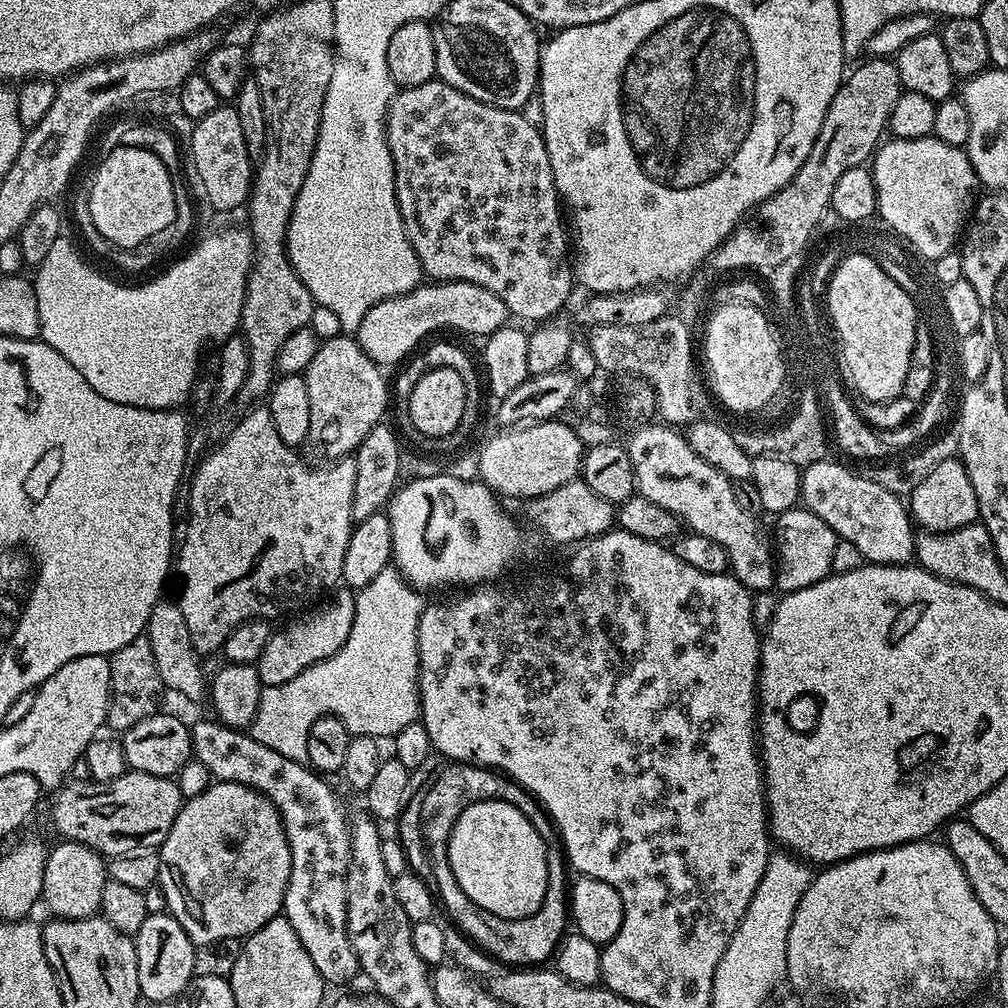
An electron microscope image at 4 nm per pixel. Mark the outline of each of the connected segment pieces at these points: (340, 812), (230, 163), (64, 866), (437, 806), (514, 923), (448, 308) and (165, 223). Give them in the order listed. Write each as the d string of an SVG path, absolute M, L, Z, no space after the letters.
M215 718L200 720L191 725L192 755L202 762L206 770L217 780L234 782L247 788L261 792L278 810L280 821L286 834L286 842L290 846L290 878L284 895L282 914L294 926L294 934L298 934L302 946L306 946L306 954L310 954L310 962L314 962L314 970L323 978L325 985L348 984L355 976L361 975L360 963L354 954L354 946L350 946L348 927L346 926L346 878L348 864L352 861L352 834L350 831L350 812L344 809L340 796L327 784L321 773L313 770L307 763L290 762L290 758L278 754L278 750L270 750L270 746L262 746L247 731L238 728L227 728Z
M221 106L215 108L206 118L195 121L192 132L192 164L196 167L196 176L204 187L204 196L220 212L228 212L247 201L252 191L254 161L249 158L246 150L246 138L242 134L242 122L238 122L235 107Z
M64 840L56 849L48 852L48 861L44 864L44 894L42 904L52 911L53 917L62 920L77 920L99 913L102 902L102 886L106 879L106 860L99 852L85 844L75 844L72 840Z
M454 762L447 765L431 784L420 804L420 832L424 846L428 852L429 863L441 863L447 859L450 834L453 832L454 822L466 806L476 801L488 800L490 792L496 792L498 786L504 789L500 780L490 780L490 769L483 765Z
M548 864L548 885L546 898L542 898L542 906L534 914L521 920L504 920L506 940L500 934L498 940L484 940L484 950L504 966L540 966L553 959L566 935L570 924L570 868L565 864Z
M461 280L424 282L419 288L406 294L391 296L370 306L370 310L366 310L366 318L362 318L354 333L354 338L376 364L399 365L409 359L410 353L417 347L415 344L427 332L436 332L439 328L453 328L454 331L465 332L468 336L486 338L505 327L509 320L510 313L502 298L498 298L498 294L490 294L490 290L482 286L474 286Z
M114 147L112 153L96 168L96 177L92 186L87 189L90 215L99 234L106 238L117 249L135 249L149 243L159 232L168 231L170 222L176 217L174 186L172 173L162 166L162 162L150 150L145 148Z

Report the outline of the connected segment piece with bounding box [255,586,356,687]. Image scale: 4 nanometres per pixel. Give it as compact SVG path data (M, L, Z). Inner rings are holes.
M342 586L335 589L331 596L332 598L320 603L309 613L301 611L286 626L273 631L255 664L263 687L284 685L291 678L297 677L302 670L332 657L341 649L353 625L356 609L355 593L350 588Z

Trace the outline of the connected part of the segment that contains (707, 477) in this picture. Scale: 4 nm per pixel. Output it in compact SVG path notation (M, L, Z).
M663 422L652 423L637 427L640 429L633 434L632 441L626 444L635 491L650 498L650 502L657 506L662 506L662 510L674 514L685 529L710 538L710 542L718 542L718 546L722 546L728 555L731 575L745 584L749 592L767 593L777 576L774 540L769 529L767 532L757 517L738 506L732 481L726 474L714 470L706 458L698 458L698 454L694 454L683 431Z

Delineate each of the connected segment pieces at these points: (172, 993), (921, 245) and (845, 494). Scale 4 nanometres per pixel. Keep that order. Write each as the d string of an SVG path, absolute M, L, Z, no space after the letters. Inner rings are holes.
M167 911L149 914L142 922L142 930L134 937L138 958L138 986L145 1001L160 1004L163 1000L175 1001L184 987L192 981L194 970L194 950L196 945L182 930L180 923Z
M933 135L909 140L888 138L877 147L870 161L870 171L876 187L879 219L884 219L897 233L892 232L906 242L912 252L914 250L918 255L925 256L928 262L933 262L957 247L978 199L976 171L964 148L950 146Z
M832 458L808 464L801 471L801 477L803 505L820 516L839 539L854 543L867 563L907 564L915 557L916 530L901 497L872 482L866 474L856 474Z

